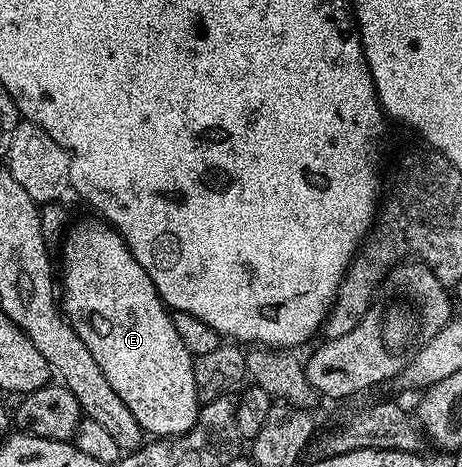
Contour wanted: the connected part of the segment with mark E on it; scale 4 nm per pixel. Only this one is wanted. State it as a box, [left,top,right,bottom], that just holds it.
[60,220,200,440]

